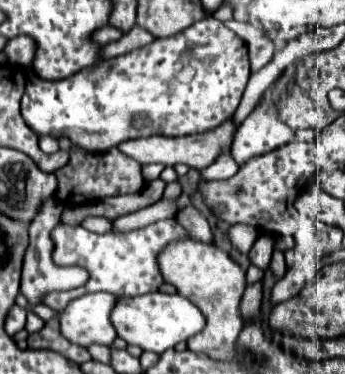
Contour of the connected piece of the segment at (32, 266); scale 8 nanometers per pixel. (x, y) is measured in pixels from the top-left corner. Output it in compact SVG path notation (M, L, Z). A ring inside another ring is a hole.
M49 197L37 217L33 219L33 223L29 225L29 247L25 251L25 259L23 259L23 275L21 275L21 293L29 299L31 305L37 305L43 301L43 295L47 291L65 291L65 289L75 289L75 287L81 287L89 277L87 277L87 271L81 269L81 267L57 267L53 261L51 261L51 249L53 249L53 243L51 243L51 229L59 223L59 217L61 217L61 211L63 211L63 205L55 199L55 197Z

